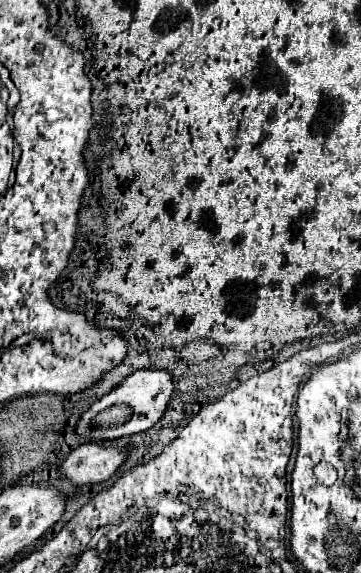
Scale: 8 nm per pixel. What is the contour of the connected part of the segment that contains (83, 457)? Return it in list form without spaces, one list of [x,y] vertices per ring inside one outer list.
[[[86,443],[66,457],[60,471],[78,485],[108,481],[124,465],[128,453],[130,449]]]

